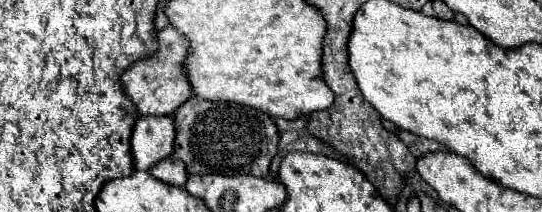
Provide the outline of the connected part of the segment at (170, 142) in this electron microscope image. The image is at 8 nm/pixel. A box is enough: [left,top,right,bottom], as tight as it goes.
[132,116,174,170]

